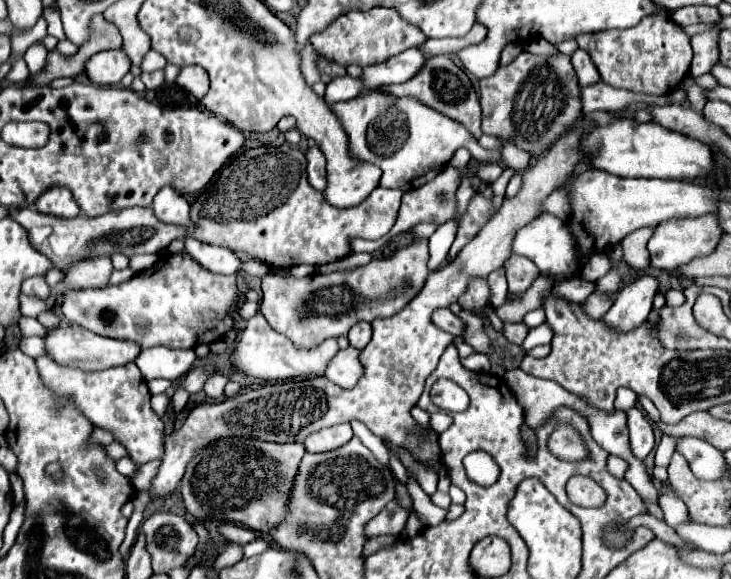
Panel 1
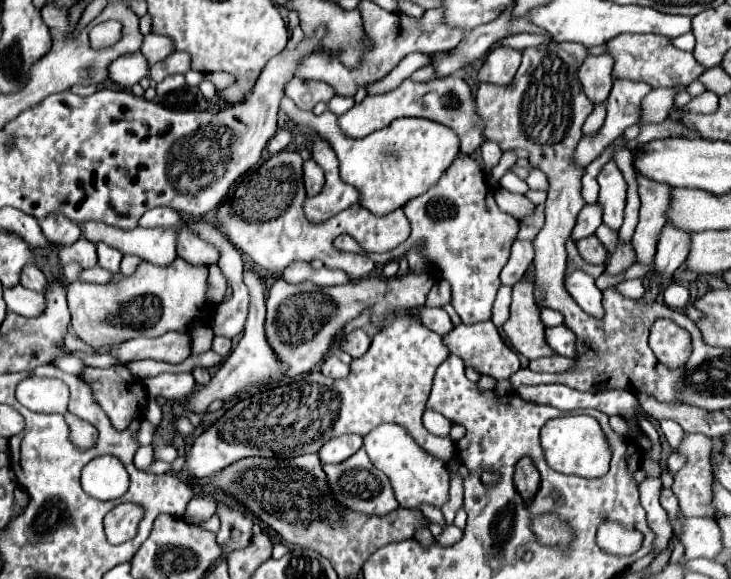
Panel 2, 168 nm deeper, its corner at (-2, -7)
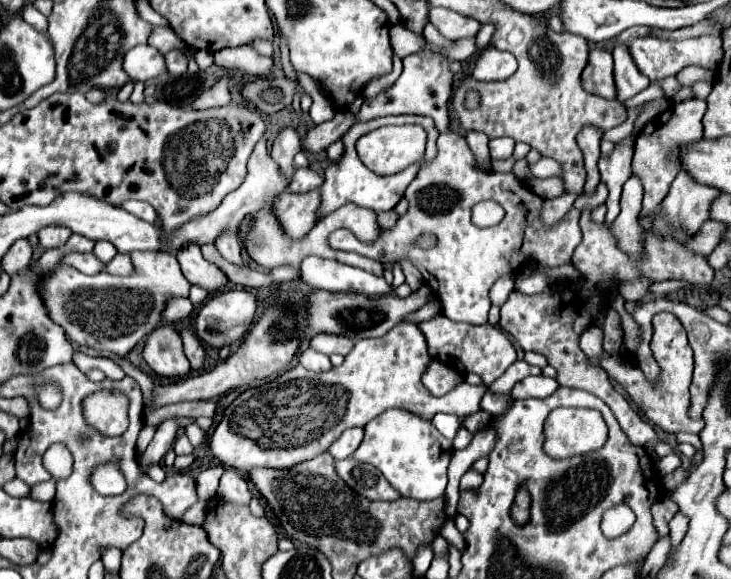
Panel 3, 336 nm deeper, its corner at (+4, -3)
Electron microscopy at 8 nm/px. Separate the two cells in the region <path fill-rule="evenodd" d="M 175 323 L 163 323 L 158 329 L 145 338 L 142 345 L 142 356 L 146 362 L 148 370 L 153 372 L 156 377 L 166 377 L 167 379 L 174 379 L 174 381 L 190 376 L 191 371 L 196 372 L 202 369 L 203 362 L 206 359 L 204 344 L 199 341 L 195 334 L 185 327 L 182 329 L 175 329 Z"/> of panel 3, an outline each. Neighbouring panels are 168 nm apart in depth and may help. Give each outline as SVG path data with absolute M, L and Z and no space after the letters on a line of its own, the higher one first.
M163 323L145 338L142 356L148 370L156 377L174 381L190 376L192 369L183 352L180 329L175 323Z
M187 326L185 327L185 331L183 329L180 331L180 335L182 338L183 352L185 352L190 363L190 369L193 372L199 371L202 369L203 362L206 359L204 344L195 337L195 334Z

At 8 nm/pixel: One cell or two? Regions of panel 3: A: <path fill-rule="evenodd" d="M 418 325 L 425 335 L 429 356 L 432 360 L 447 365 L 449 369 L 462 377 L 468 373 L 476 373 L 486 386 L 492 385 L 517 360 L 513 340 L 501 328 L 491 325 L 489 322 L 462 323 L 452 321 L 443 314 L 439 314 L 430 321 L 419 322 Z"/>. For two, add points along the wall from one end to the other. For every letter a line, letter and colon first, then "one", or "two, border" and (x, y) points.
A: one

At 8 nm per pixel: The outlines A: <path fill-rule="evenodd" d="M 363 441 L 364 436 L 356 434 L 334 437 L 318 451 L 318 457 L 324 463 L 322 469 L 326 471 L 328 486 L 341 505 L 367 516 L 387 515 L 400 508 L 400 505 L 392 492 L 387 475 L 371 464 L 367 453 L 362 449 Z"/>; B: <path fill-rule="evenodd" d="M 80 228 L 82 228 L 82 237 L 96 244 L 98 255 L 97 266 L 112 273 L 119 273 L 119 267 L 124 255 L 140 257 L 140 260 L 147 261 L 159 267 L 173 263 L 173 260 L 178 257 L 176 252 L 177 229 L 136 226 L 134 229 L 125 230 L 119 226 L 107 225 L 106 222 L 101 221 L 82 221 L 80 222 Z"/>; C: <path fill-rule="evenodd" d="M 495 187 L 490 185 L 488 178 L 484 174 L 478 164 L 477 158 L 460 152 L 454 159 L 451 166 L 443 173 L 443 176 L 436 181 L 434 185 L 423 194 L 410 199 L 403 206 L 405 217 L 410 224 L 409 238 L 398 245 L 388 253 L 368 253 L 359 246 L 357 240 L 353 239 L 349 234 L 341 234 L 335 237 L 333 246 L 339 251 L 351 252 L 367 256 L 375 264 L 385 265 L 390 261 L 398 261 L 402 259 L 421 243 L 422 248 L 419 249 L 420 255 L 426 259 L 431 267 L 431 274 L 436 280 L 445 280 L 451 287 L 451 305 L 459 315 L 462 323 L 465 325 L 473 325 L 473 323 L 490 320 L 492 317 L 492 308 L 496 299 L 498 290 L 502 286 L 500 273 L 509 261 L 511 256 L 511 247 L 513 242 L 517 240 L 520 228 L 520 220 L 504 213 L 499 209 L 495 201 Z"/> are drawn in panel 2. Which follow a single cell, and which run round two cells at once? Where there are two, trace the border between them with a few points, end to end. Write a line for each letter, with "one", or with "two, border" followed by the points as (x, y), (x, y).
A: two, border (361, 448), (347, 460), (324, 464)
B: two, border (95, 243), (105, 242), (111, 247), (116, 248), (123, 255)
C: one

